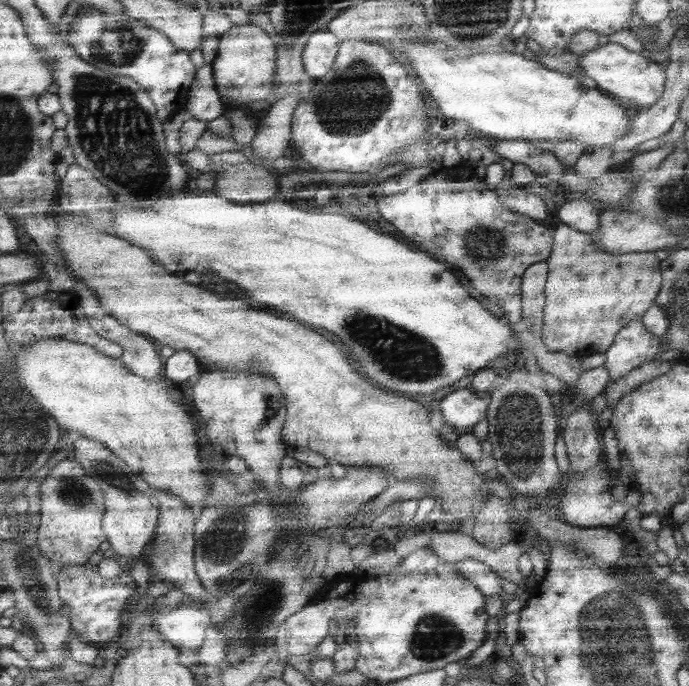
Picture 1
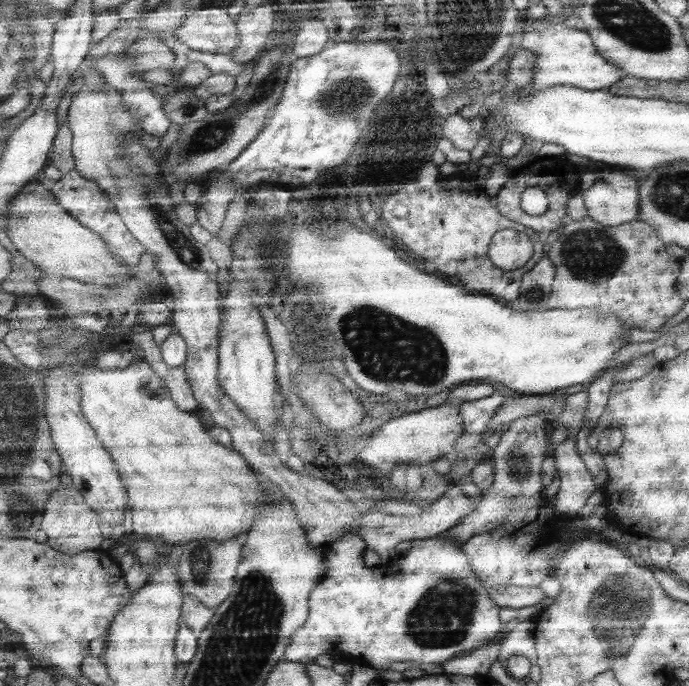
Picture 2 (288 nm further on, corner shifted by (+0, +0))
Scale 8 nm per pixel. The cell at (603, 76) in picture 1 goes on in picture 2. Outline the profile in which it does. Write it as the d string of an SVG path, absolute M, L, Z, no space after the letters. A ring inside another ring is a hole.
M527 20L523 34L519 36L517 48L529 50L535 56L533 62L533 78L531 78L531 92L545 92L547 88L555 86L571 86L575 90L609 90L617 82L621 82L619 68L609 64L603 56L597 54L593 40L587 32L577 30L575 26L565 24L547 24L547 20Z

